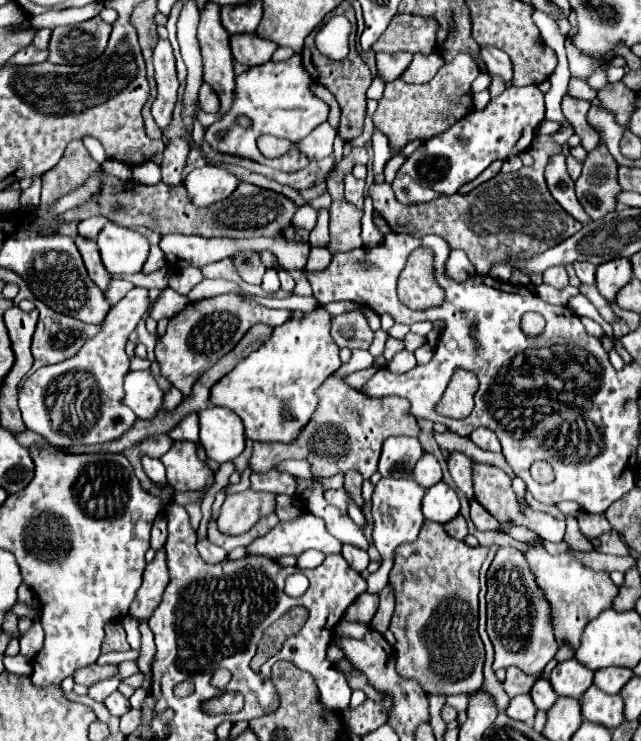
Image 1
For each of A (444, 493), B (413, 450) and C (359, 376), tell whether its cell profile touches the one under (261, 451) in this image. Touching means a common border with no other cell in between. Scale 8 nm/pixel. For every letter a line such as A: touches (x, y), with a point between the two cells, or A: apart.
A: apart
B: touches (385, 439)
C: touches (349, 386)

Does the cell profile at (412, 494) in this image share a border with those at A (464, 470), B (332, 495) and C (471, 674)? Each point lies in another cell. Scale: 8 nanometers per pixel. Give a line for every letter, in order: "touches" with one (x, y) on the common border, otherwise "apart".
A: apart
B: apart
C: touches (397, 547)

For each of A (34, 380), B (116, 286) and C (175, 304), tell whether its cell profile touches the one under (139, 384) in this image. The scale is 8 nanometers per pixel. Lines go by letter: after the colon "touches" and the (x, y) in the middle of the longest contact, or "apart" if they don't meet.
A: touches (123, 397)
B: apart
C: apart

